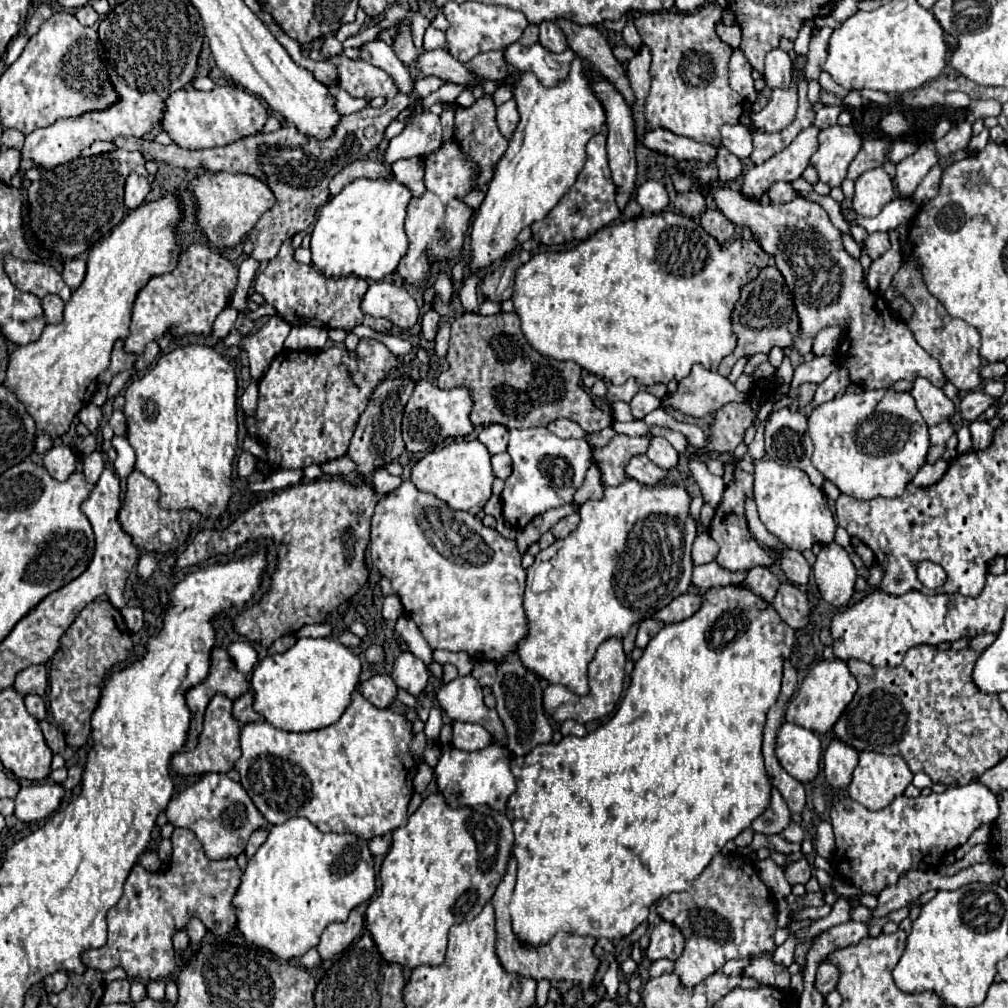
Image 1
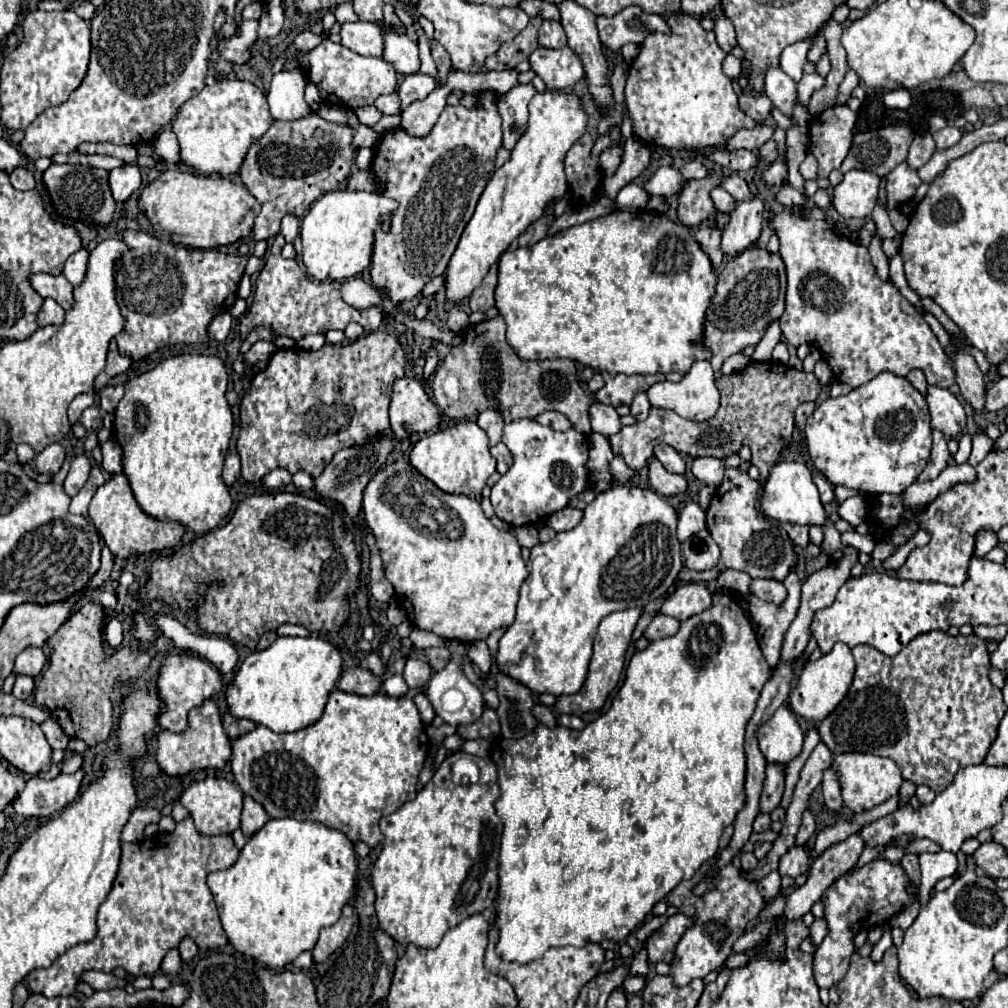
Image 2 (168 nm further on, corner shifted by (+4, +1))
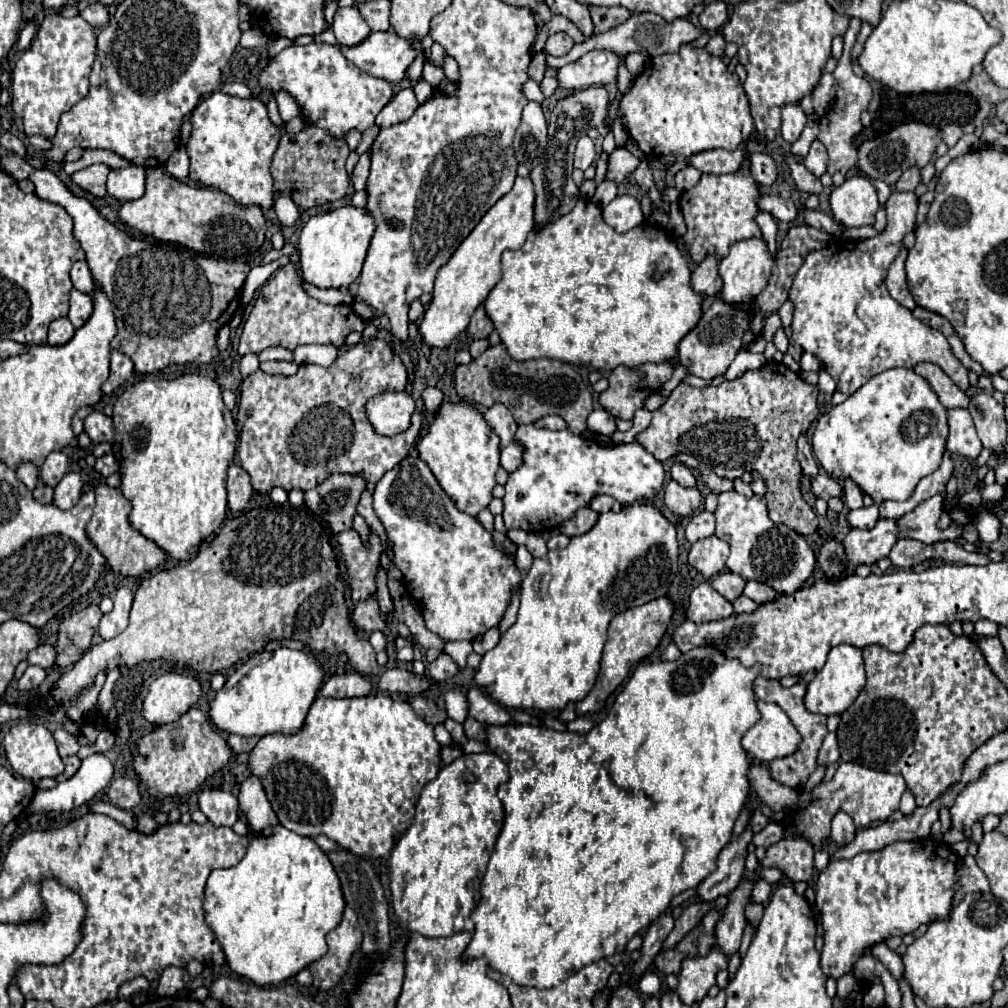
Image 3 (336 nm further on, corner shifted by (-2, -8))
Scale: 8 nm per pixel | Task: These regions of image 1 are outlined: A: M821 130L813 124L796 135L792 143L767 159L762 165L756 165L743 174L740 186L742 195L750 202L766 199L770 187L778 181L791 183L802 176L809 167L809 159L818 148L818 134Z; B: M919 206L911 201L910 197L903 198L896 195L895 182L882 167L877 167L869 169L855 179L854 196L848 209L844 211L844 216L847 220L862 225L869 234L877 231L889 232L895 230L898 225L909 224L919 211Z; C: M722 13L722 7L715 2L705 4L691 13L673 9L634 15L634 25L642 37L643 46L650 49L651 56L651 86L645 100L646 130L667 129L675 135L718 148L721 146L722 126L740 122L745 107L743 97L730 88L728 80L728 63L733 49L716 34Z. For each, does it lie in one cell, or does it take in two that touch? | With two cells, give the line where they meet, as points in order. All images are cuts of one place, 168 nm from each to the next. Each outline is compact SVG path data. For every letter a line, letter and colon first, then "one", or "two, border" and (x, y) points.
A: one
B: two, border (896, 195), (878, 214), (871, 217), (857, 214), (849, 207)
C: one

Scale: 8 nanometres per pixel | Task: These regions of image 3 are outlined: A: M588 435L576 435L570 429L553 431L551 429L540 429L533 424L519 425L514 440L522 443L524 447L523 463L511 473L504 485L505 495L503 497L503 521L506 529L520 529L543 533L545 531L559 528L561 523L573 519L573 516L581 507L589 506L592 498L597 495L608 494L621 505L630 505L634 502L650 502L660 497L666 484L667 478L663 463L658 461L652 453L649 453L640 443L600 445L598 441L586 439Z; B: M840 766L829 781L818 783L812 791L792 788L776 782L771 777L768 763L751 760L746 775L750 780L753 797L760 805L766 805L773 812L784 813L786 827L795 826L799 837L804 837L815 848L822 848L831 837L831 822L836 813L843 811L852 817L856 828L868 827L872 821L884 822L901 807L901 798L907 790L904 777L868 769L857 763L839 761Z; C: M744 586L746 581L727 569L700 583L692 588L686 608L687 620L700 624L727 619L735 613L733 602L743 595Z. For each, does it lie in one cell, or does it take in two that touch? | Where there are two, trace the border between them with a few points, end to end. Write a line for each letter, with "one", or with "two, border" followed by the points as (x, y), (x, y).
A: one
B: one
C: two, border (709, 580), (708, 582), (714, 588), (732, 602)

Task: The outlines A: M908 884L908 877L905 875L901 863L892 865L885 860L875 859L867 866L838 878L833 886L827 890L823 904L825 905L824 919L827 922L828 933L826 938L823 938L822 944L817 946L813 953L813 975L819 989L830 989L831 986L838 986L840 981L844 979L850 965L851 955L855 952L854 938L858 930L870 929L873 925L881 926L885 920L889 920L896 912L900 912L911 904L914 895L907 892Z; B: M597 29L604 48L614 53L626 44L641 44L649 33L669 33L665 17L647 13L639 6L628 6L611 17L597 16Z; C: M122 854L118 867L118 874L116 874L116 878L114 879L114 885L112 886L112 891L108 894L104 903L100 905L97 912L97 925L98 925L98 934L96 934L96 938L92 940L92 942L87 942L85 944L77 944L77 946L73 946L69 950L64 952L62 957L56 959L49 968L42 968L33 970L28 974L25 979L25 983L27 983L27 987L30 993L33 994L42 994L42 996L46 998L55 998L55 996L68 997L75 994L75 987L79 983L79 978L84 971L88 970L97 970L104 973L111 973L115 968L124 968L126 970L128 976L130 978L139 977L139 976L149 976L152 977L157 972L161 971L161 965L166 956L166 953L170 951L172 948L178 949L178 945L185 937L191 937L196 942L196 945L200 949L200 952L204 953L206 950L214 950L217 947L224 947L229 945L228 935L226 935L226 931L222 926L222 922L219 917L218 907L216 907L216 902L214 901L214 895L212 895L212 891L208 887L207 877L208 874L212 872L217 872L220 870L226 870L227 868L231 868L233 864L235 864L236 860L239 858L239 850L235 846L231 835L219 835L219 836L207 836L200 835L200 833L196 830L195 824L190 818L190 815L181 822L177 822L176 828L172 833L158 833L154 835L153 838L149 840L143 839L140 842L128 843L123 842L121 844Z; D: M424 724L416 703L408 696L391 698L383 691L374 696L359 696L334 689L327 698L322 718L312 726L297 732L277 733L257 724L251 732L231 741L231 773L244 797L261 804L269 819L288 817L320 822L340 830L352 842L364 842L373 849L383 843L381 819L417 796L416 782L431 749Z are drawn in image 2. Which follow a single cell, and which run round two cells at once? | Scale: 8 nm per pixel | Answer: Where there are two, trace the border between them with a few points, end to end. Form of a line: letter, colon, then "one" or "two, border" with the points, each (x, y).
A: one
B: one
C: one
D: one

